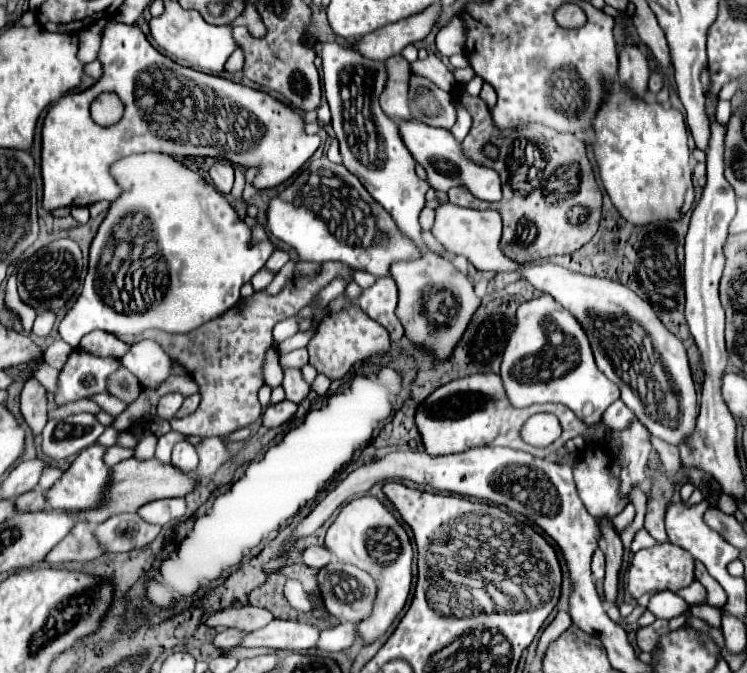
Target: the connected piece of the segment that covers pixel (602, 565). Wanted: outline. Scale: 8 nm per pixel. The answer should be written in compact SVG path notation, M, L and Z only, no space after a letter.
M598 548L596 554L592 556L592 574L596 580L602 580L604 578L604 572L606 572L606 556L604 552Z

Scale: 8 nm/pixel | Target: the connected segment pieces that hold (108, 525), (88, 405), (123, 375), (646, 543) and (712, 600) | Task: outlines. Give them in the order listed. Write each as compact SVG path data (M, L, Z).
M116 514L98 524L94 534L106 552L130 552L156 540L162 526L144 522L138 514Z
M80 400L80 402L72 402L68 406L62 406L62 408L52 408L48 412L48 418L58 418L58 416L68 416L68 414L74 414L74 412L94 412L97 414L101 412L100 406L90 402L90 400Z
M122 368L122 370L118 370L116 374L110 376L108 392L114 394L116 398L124 400L124 402L134 402L140 394L138 378L134 374L130 374L126 368Z
M640 530L640 532L638 532L634 537L630 550L632 550L632 552L636 552L636 550L642 550L642 548L650 548L652 544L656 544L656 542L654 542L654 538L652 538L646 530Z
M696 562L696 580L706 588L706 598L702 604L706 606L724 606L726 604L726 594L724 588L704 570L702 562Z

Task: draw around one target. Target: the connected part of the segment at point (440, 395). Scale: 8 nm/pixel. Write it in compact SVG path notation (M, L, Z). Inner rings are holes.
M474 374L468 378L448 382L446 386L440 386L430 398L426 398L418 406L416 426L424 438L426 452L432 456L458 454L458 452L464 452L464 450L470 450L476 446L508 446L514 450L530 452L538 458L546 458L554 450L564 446L570 438L582 436L584 440L596 442L606 436L606 426L600 426L600 424L586 426L564 404L540 404L540 406L530 406L530 408L514 408L508 402L502 378L498 374ZM536 412L552 412L554 416L558 416L560 426L562 426L562 436L546 448L534 448L534 446L526 444L520 436L524 422Z

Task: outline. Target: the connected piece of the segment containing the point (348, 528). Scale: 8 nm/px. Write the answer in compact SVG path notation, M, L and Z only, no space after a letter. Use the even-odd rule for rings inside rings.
M360 496L348 502L342 512L336 516L332 526L326 532L326 548L336 556L336 560L354 564L356 568L366 570L378 584L378 598L370 618L358 624L360 638L364 642L374 642L380 634L388 630L392 620L402 612L410 588L412 588L412 544L396 516L374 496Z

